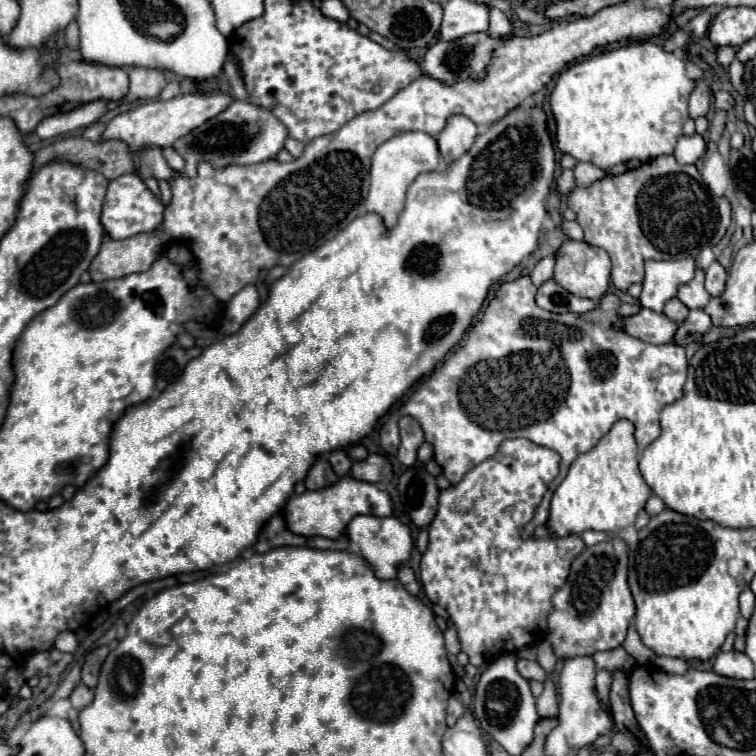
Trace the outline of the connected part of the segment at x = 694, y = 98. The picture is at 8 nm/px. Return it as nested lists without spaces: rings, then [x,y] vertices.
[[[698,79],[698,85],[696,85],[694,93],[690,95],[690,117],[692,119],[704,117],[710,111],[710,105],[712,105],[710,87],[702,79]]]

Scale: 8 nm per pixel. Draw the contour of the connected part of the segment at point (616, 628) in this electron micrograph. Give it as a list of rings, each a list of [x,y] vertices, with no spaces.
[[[622,537],[608,539],[604,543],[586,547],[574,561],[570,569],[570,577],[566,585],[554,595],[554,611],[548,619],[548,641],[554,647],[558,657],[578,657],[578,655],[594,655],[598,651],[616,649],[624,643],[628,631],[628,619],[634,619],[636,607],[632,599],[632,591],[628,587],[628,545]]]

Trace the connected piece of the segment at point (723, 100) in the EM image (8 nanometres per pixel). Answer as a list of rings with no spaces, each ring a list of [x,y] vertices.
[[[716,91],[714,93],[714,103],[716,103],[716,109],[730,111],[734,107],[734,97],[728,91]]]

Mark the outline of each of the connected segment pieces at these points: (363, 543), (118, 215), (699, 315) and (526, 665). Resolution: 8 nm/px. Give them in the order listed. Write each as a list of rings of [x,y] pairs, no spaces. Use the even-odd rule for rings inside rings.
[[[358,515],[348,525],[348,537],[360,545],[360,557],[372,565],[372,571],[378,579],[396,579],[398,567],[410,559],[414,549],[414,541],[410,535],[410,527],[404,525],[396,517],[370,517]]]
[[[122,175],[114,181],[110,181],[108,185],[108,193],[104,197],[104,205],[102,205],[102,227],[104,233],[110,239],[128,239],[132,235],[138,233],[154,233],[158,229],[162,229],[162,221],[164,221],[164,205],[162,201],[144,185],[144,181],[136,175]]]
[[[692,309],[688,319],[682,325],[686,325],[686,329],[690,329],[690,333],[698,333],[698,337],[702,337],[712,327],[712,319],[704,309]]]
[[[518,657],[518,661],[516,661],[516,669],[518,669],[518,673],[524,677],[524,679],[534,679],[534,681],[540,681],[540,683],[544,683],[546,681],[546,671],[540,667],[540,663],[538,661],[530,661],[530,659],[522,659],[522,657]]]

